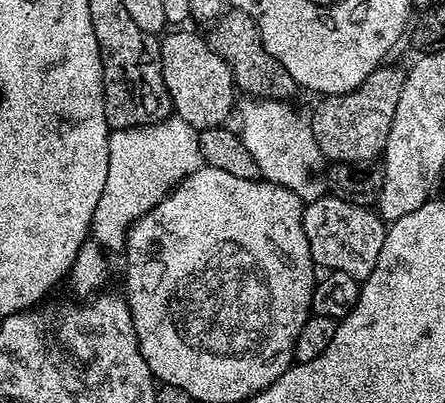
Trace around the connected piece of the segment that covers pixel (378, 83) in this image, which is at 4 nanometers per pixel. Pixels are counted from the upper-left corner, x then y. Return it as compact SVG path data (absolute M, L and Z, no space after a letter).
M383 65L375 69L370 76L368 76L360 86L356 89L352 89L348 93L340 93L339 95L328 95L321 100L322 104L314 111L314 116L309 116L308 122L312 133L316 137L316 145L320 145L322 150L322 158L329 161L330 163L368 163L377 160L379 156L386 150L386 142L388 141L388 133L392 129L392 117L396 117L396 105L400 101L400 93L402 92L402 86L406 80L405 74L400 70L397 71L394 67L389 65Z

